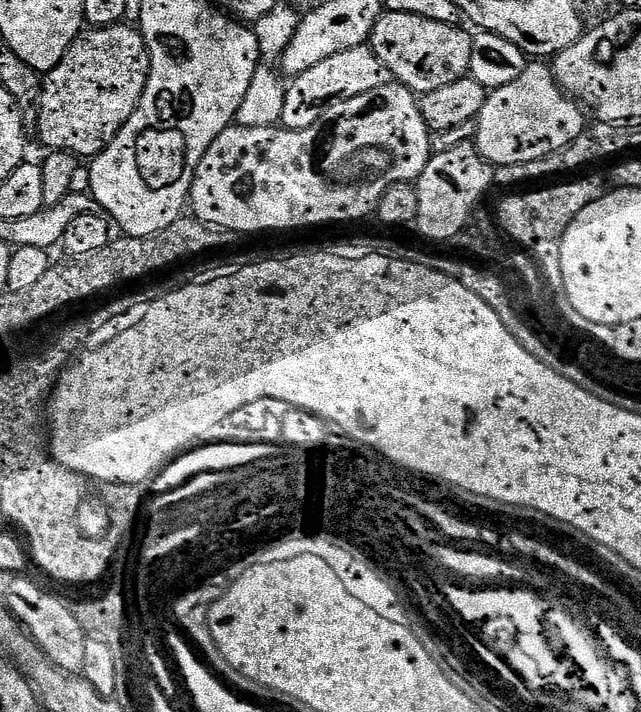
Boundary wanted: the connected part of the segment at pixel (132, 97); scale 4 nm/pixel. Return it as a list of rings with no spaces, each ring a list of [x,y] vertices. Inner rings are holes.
[[[121,22],[118,24],[110,24],[107,28],[93,27],[88,31],[76,37],[75,42],[69,46],[66,55],[60,59],[60,65],[43,77],[38,107],[35,109],[35,112],[37,111],[36,128],[40,131],[40,140],[45,144],[46,149],[71,153],[77,158],[83,158],[83,156],[95,158],[103,152],[105,146],[120,132],[121,126],[128,121],[130,114],[134,114],[134,110],[142,98],[144,87],[148,81],[148,47],[144,44],[144,38],[140,34],[139,27],[132,25],[131,28],[128,22]]]

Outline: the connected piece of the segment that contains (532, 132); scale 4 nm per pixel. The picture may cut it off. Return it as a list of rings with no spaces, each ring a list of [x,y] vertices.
[[[529,62],[514,82],[487,93],[478,117],[474,143],[478,154],[496,168],[514,166],[518,162],[534,162],[552,152],[562,151],[584,133],[586,121],[583,110],[561,88],[547,63]]]

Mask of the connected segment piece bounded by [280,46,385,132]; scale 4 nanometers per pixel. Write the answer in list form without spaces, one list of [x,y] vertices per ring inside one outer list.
[[[371,47],[342,50],[342,54],[330,54],[330,58],[318,62],[318,66],[310,66],[310,70],[291,77],[284,90],[280,124],[295,132],[306,130],[320,120],[323,109],[343,100],[358,98],[358,94],[366,90],[374,90],[377,81],[384,75],[382,62],[372,53]]]

